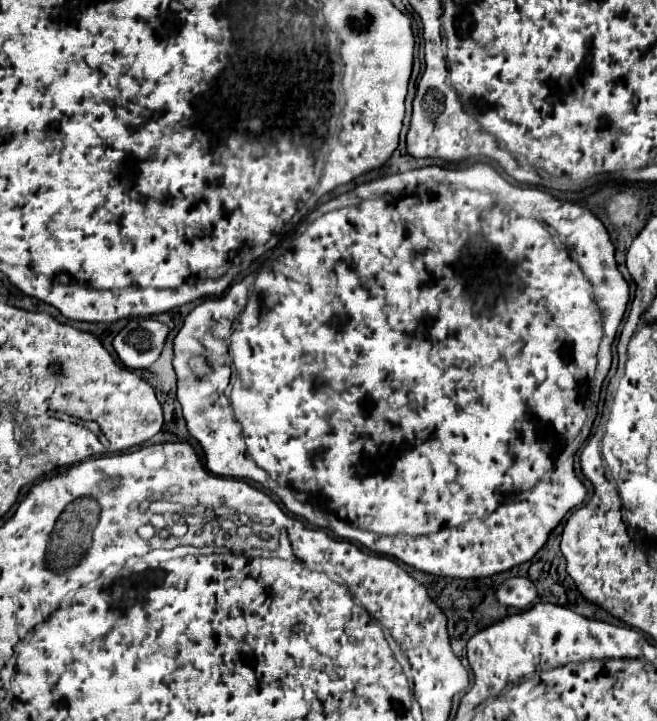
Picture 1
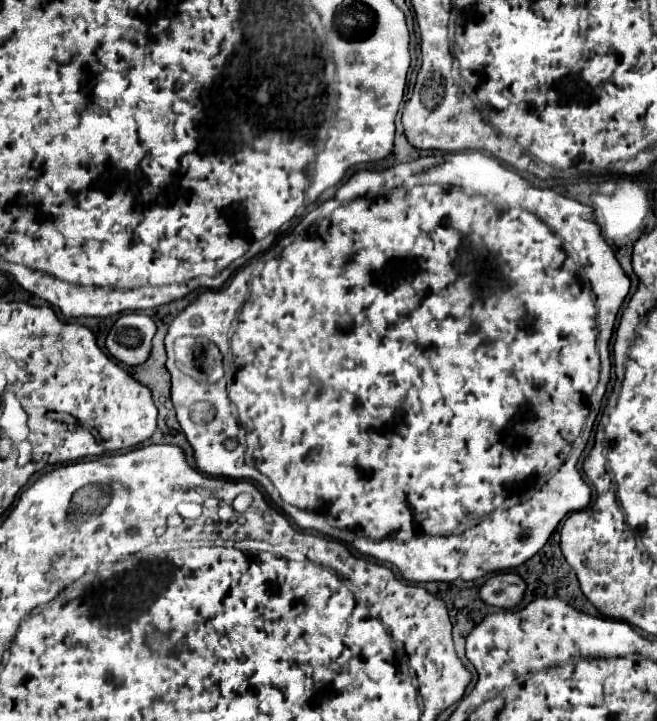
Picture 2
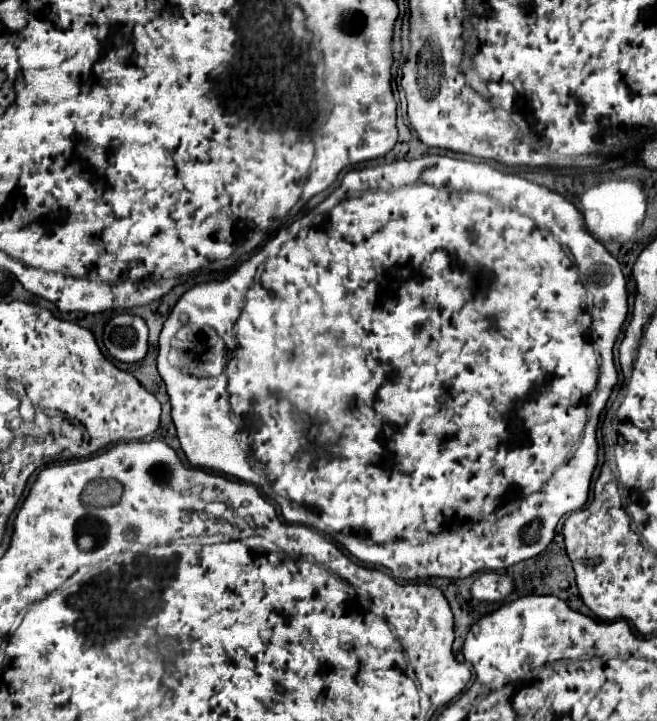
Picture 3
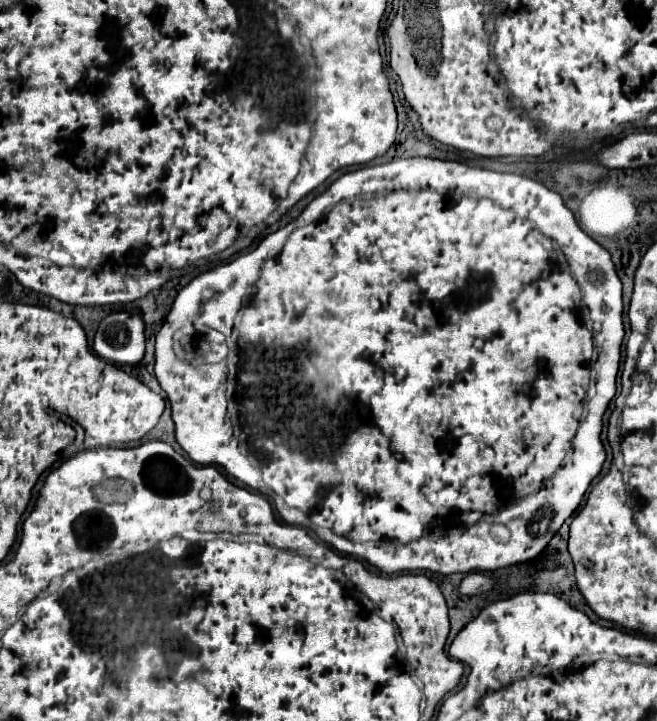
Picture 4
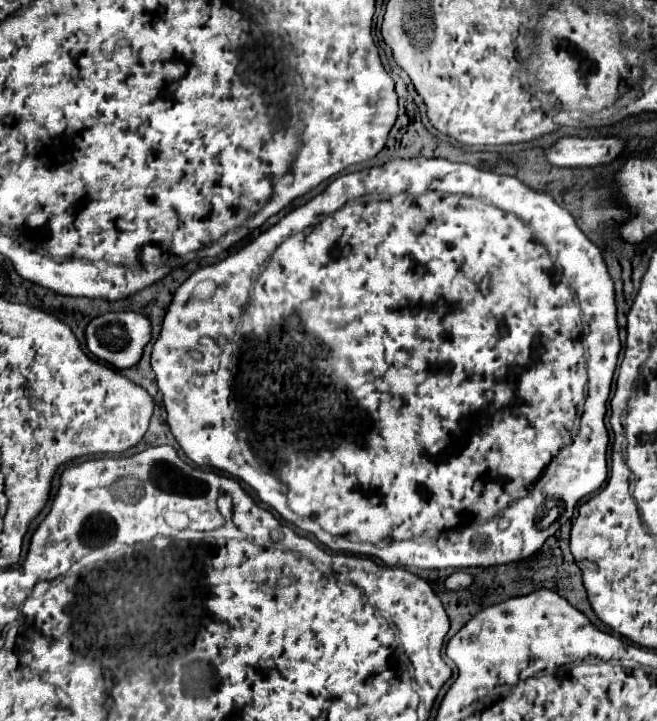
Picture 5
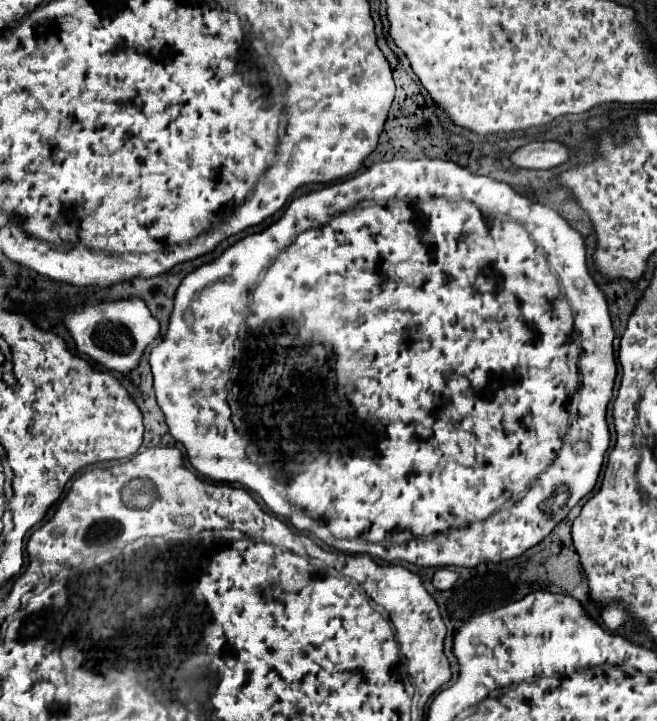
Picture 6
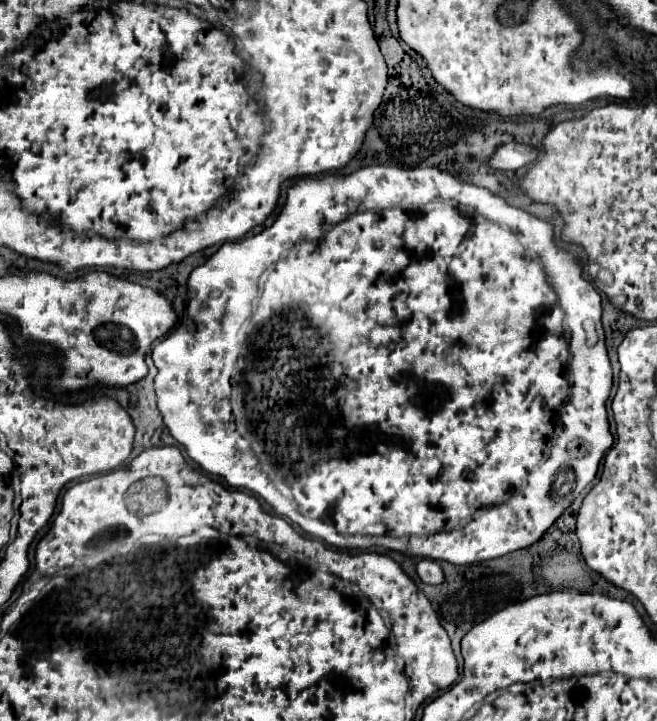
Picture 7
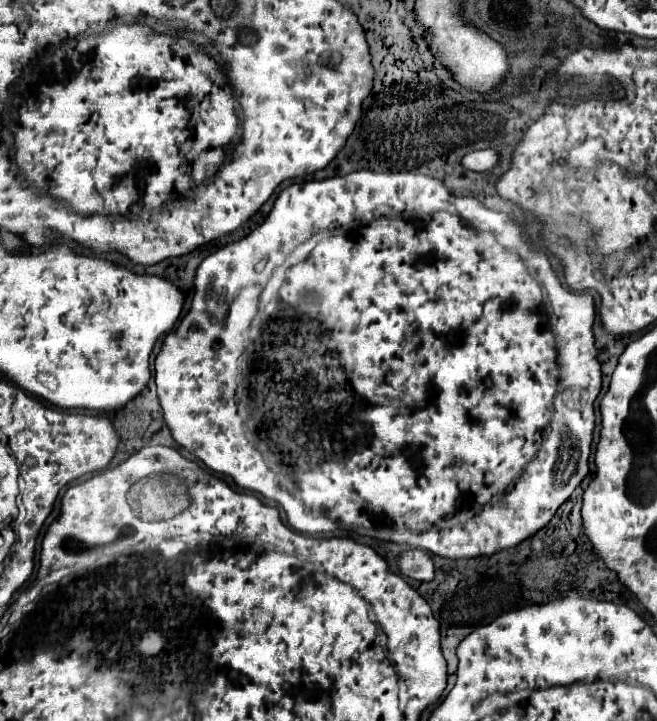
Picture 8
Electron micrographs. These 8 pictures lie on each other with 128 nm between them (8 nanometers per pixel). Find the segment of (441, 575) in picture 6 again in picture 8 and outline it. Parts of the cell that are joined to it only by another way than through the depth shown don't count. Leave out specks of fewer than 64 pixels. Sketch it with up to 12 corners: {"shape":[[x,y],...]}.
{"shape":[[404,550],[396,558],[402,576],[430,582],[432,558],[424,550]]}

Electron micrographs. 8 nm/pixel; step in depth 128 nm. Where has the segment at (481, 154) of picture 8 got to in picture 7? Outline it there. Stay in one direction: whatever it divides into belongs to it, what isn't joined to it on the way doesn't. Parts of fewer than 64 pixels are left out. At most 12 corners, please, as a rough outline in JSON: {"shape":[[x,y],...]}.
{"shape":[[504,144],[488,156],[494,170],[520,170],[536,160],[526,144]]}

